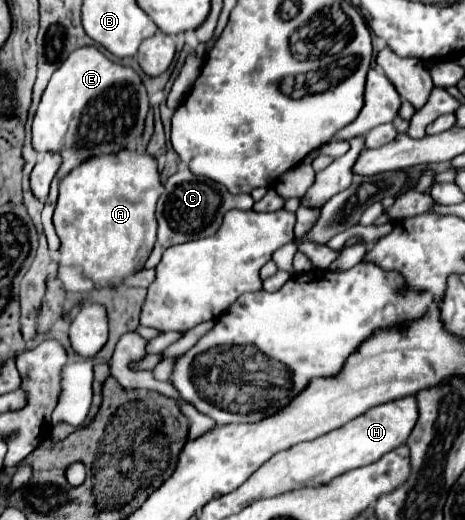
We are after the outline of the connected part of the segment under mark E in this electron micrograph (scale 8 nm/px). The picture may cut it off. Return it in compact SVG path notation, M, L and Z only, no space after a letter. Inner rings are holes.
M84 47L70 53L52 75L32 121L34 151L62 155L62 165L50 185L50 195L56 195L56 185L64 175L96 153L108 155L136 147L138 135L144 133L148 111L150 101L146 89L132 69L108 61L96 47Z

